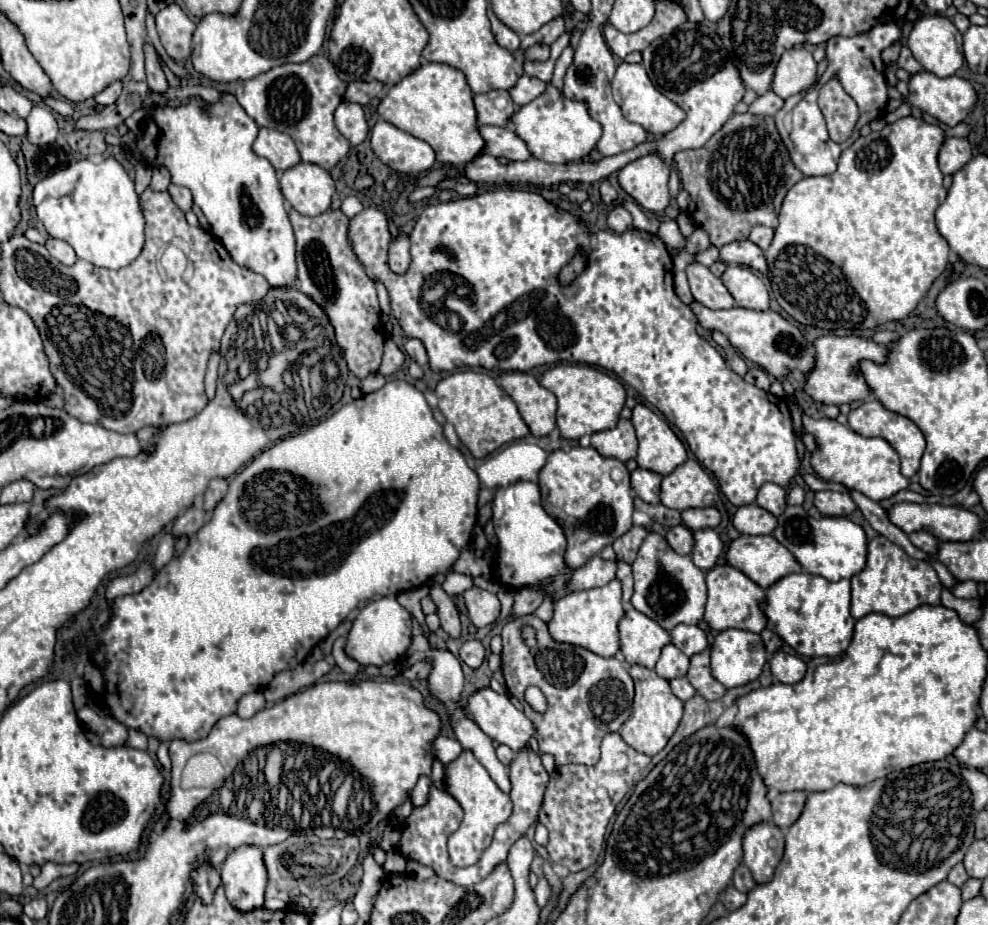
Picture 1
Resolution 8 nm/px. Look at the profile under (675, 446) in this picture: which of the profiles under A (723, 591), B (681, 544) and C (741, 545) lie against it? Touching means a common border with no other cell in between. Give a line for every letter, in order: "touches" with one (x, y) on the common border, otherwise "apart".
A: apart
B: apart
C: apart

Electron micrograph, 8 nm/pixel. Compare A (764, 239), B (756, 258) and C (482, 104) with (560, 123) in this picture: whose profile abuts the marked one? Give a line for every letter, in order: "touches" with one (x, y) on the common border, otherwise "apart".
A: apart
B: apart
C: touches (511, 116)

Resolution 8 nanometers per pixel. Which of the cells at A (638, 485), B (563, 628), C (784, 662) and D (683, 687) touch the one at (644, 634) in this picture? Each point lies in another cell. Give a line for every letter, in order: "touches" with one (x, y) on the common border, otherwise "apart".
A: apart
B: touches (617, 629)
C: apart
D: apart

